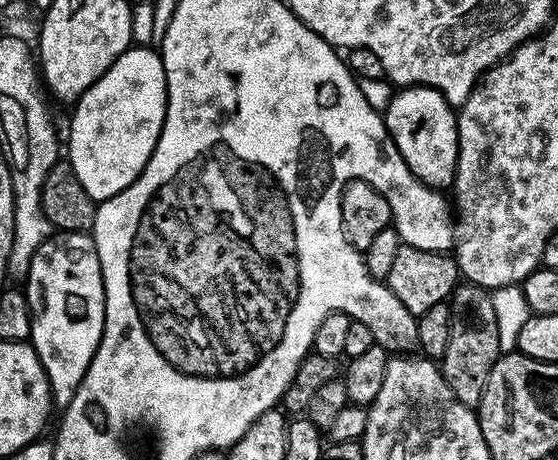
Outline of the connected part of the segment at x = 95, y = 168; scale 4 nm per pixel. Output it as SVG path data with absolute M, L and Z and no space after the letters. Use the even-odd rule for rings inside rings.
M131 46L112 62L112 66L73 105L74 117L70 120L70 136L74 145L70 148L68 163L80 178L80 186L96 202L120 194L144 170L152 150L162 133L166 117L166 75L162 57L150 48Z

